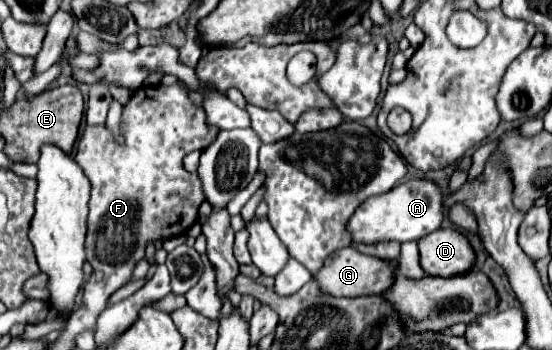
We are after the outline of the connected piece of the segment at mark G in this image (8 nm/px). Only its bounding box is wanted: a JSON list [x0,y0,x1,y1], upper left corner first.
[313,246,393,298]

